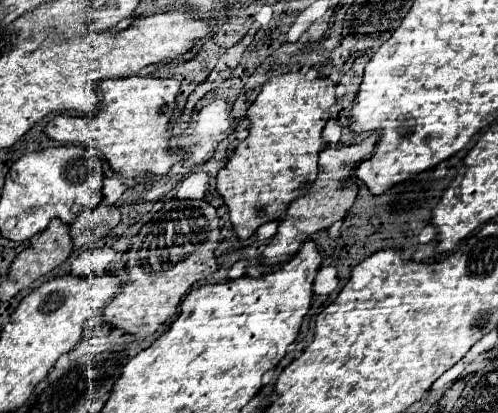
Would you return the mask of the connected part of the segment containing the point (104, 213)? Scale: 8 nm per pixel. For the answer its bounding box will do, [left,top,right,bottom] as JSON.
[70,203,120,251]

